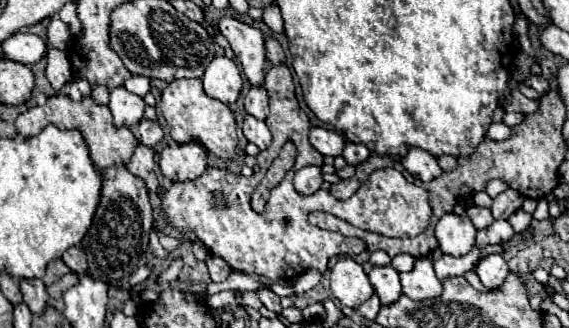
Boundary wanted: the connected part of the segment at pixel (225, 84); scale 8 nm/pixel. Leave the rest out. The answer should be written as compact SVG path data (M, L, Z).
M225 55L215 57L209 63L201 81L203 81L205 93L213 99L223 101L225 105L233 105L241 93L241 87L243 87L239 67L235 65L235 61L227 59Z

